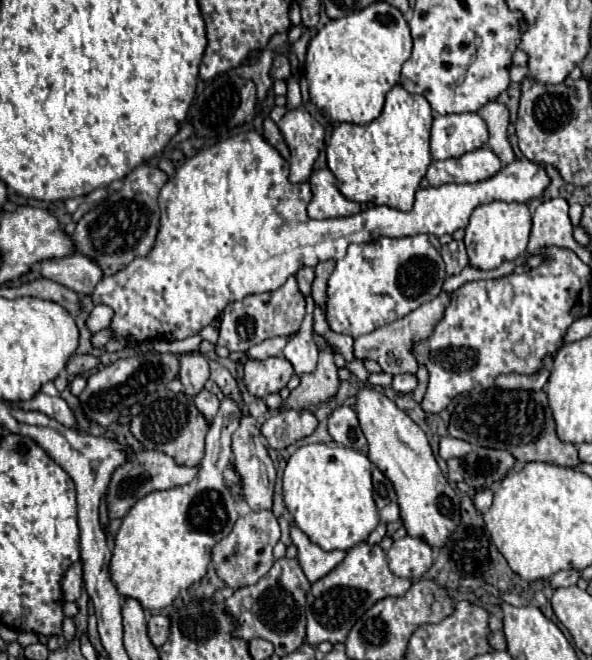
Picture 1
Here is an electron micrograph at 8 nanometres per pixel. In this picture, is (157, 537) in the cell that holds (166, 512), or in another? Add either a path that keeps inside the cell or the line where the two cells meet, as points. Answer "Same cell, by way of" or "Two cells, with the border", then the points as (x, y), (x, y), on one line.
Same cell, by way of (164, 525)

